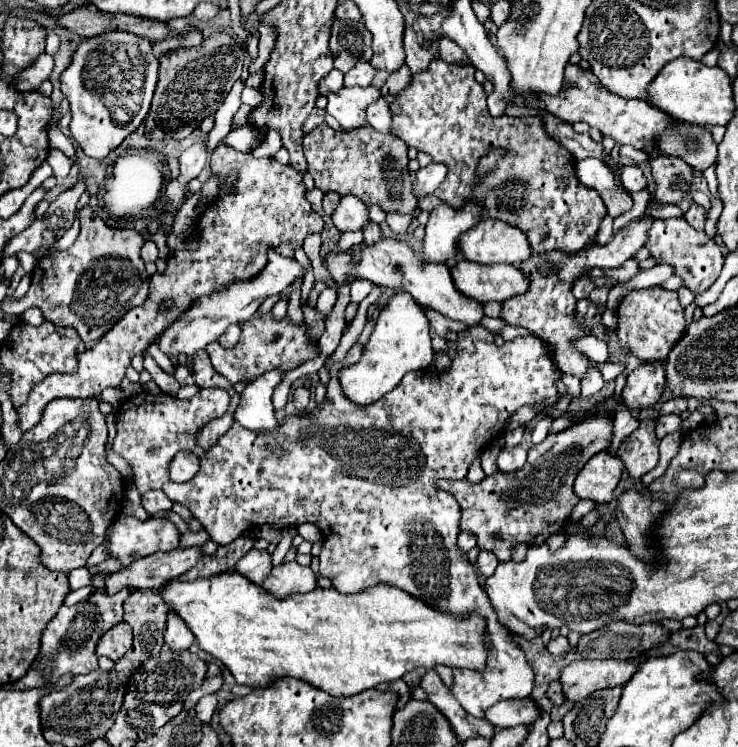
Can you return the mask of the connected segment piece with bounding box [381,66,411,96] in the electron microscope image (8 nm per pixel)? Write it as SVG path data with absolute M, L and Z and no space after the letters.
M403 66L401 70L393 72L393 74L387 78L387 82L385 82L383 88L381 88L381 94L383 94L383 96L387 96L387 94L393 94L393 96L395 96L399 90L403 90L403 88L407 86L409 80L411 80L411 72L409 72L407 66Z

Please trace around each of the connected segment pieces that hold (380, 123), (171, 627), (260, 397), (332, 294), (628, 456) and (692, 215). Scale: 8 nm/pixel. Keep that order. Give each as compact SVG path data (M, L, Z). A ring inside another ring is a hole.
M383 96L367 106L367 122L379 132L387 132L387 126L391 126L391 112L387 106L389 104Z
M171 610L167 614L167 626L165 626L165 642L169 644L169 648L185 650L193 644L193 640L195 640L193 632L187 628L187 624L181 620L181 616Z
M267 372L267 376L259 376L257 382L247 384L247 388L241 392L239 406L235 408L235 422L257 432L275 430L279 422L275 418L271 396L279 382L281 372Z
M325 288L325 290L321 290L317 304L325 304L325 310L333 310L335 300L337 300L337 292L333 288Z
M639 420L639 428L629 438L625 438L617 454L631 478L641 478L653 470L659 462L659 438L655 434L655 420Z
M691 202L691 208L687 210L685 220L687 220L693 228L703 228L703 224L705 224L705 208L699 206L699 204L695 204L695 202Z

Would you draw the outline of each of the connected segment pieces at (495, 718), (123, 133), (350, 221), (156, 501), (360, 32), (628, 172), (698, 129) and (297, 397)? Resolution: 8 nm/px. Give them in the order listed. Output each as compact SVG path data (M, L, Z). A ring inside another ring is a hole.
M503 700L485 710L487 720L499 728L511 728L519 724L531 724L539 716L537 702L529 700Z
M121 30L87 38L77 46L77 50L73 52L71 64L63 70L59 80L61 80L61 92L69 100L71 136L89 158L105 158L131 132L139 128L139 124L145 120L151 106L153 90L157 84L157 68L159 68L159 60L153 54L151 40L135 34L127 34Z
M349 194L349 196L341 196L339 204L333 210L331 220L341 232L363 230L363 224L369 220L369 214L365 204L357 196Z
M159 490L143 494L143 508L145 508L147 516L155 516L161 510L171 510L171 506L173 506L171 500L167 500L167 496Z
M339 18L333 22L331 54L337 70L349 72L357 62L367 62L371 52L371 32L367 32L363 22Z
M623 166L621 168L621 178L623 178L623 186L629 192L639 192L639 190L645 190L645 186L647 186L645 176L643 176L639 166Z
M671 122L671 126L655 140L655 152L659 156L681 158L693 170L701 172L717 160L717 144L709 128L689 122Z
M301 386L301 388L297 388L297 390L293 392L293 402L295 402L295 408L297 408L301 414L305 414L309 400L311 400L311 392L309 392L309 388Z

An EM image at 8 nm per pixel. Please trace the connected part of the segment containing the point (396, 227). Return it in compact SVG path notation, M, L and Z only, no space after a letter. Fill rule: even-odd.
M397 212L387 213L386 222L395 234L405 234L411 223L415 212L399 214Z

